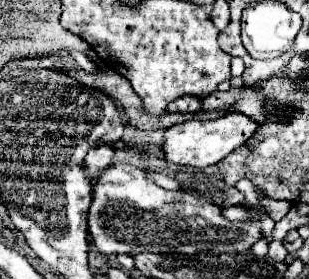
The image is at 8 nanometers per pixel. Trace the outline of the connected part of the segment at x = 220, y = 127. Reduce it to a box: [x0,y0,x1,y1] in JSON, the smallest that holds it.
[159,112,257,168]

